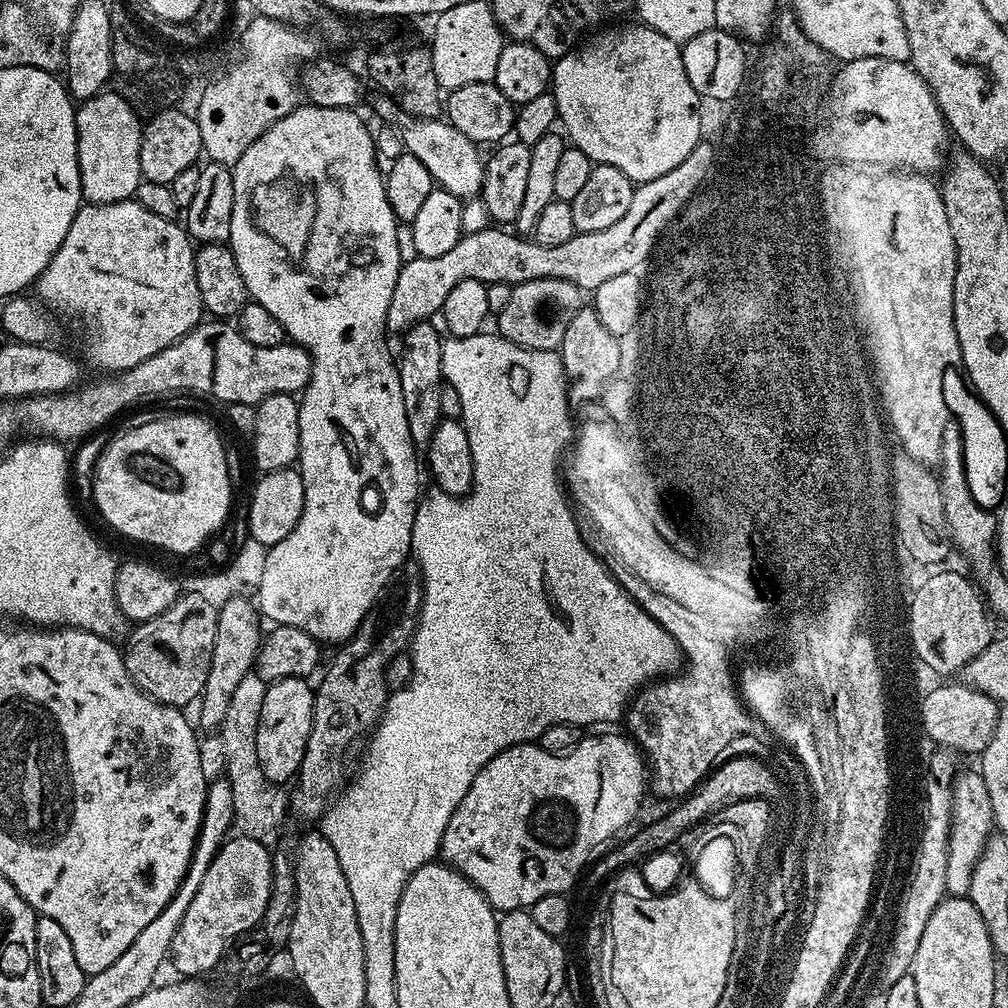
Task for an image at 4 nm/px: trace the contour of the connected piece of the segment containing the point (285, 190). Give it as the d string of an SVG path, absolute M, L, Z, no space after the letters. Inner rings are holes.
M301 103L290 114L286 114L286 118L274 122L274 126L270 126L258 139L250 142L250 146L246 146L246 154L242 154L242 158L238 158L238 162L231 165L236 212L230 217L230 238L227 243L238 262L242 282L246 282L249 297L255 303L266 306L270 314L274 314L274 318L282 322L285 337L291 343L305 348L312 358L312 378L304 387L298 400L300 405L298 471L304 483L304 505L294 530L290 530L290 534L282 538L282 542L268 548L266 571L262 573L262 582L258 589L258 597L260 596L258 608L261 613L268 608L364 608L370 612L374 602L385 595L394 577L405 567L404 559L409 559L412 551L414 514L416 505L422 499L422 491L420 492L422 464L421 461L420 464L416 461L418 448L410 438L410 426L406 422L406 405L402 402L400 370L394 363L393 353L392 356L388 353L388 344L384 341L388 311L394 298L394 282L398 282L402 263L396 233L398 221L392 212L386 190L382 187L381 169L379 172L372 165L376 141L371 131L364 132L365 117L361 115L356 120L336 120L336 108L328 108L325 112L303 112L302 110L312 110L312 104Z

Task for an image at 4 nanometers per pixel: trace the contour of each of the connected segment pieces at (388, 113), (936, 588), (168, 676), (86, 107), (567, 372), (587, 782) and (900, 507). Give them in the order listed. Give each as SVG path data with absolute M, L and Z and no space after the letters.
M377 91L377 96L372 100L372 112L380 122L393 127L400 132L401 141L404 143L404 151L414 154L426 170L430 170L433 181L439 187L444 188L450 194L461 198L476 198L480 195L480 187L484 185L485 157L480 157L481 149L462 130L448 123L444 118L431 116L411 116L406 114L392 100L387 92Z
M946 569L929 573L916 590L914 602L908 605L909 639L916 645L920 662L923 661L940 674L954 674L989 645L994 639L994 631L990 628L984 610L985 601L973 581L954 570Z
M189 591L188 596L177 595L175 602L165 612L149 620L139 621L132 633L127 633L128 641L122 644L124 665L130 678L147 696L153 696L160 704L170 704L173 708L183 709L197 699L206 686L210 674L210 658L214 654L214 634L216 633L216 614L218 609L210 606L206 598L197 592Z
M105 90L76 109L80 195L90 204L133 199L141 182L140 134L142 120L119 91Z
M581 306L578 314L574 314L570 326L566 326L566 334L558 351L563 375L570 385L570 400L573 405L580 406L599 397L605 384L617 375L620 341L615 331L602 324L602 319L592 306Z
M608 732L605 736L585 735L568 752L547 752L545 748L540 747L539 743L519 744L513 748L507 748L494 756L490 762L482 766L482 770L476 773L474 782L468 788L466 798L454 810L450 822L446 826L446 834L442 834L440 843L439 859L443 863L449 864L463 874L479 892L488 899L497 913L519 912L528 910L532 904L538 902L540 898L547 895L558 895L560 893L568 894L576 884L576 879L581 879L586 865L589 863L588 855L595 850L599 844L607 845L611 836L619 837L624 827L636 816L636 811L640 808L640 799L646 792L646 756L639 744L627 735L615 736Z
M903 454L893 455L890 461L890 511L894 526L899 529L897 536L899 539L904 539L907 553L911 553L911 557L921 566L943 565L945 563L943 560L947 558L948 551L953 551L954 545L949 535L946 510L943 509L941 477L914 458Z

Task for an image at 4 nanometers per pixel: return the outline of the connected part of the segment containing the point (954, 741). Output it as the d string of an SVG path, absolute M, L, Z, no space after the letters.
M963 682L955 683L923 693L919 701L920 726L936 746L947 746L960 754L982 754L990 746L990 738L994 738L1001 705Z

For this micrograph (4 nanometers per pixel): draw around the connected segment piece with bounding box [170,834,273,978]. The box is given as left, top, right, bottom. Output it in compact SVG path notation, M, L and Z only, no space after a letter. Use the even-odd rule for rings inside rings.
M239 834L225 839L221 844L216 851L216 857L210 862L210 870L206 870L206 878L202 878L202 886L198 886L198 894L194 894L194 902L190 902L190 907L182 917L182 926L178 926L178 934L174 934L170 964L180 971L181 977L203 977L203 972L210 971L219 960L221 963L225 959L230 945L236 939L260 921L272 889L272 857L273 853L266 846L262 846L261 842Z

